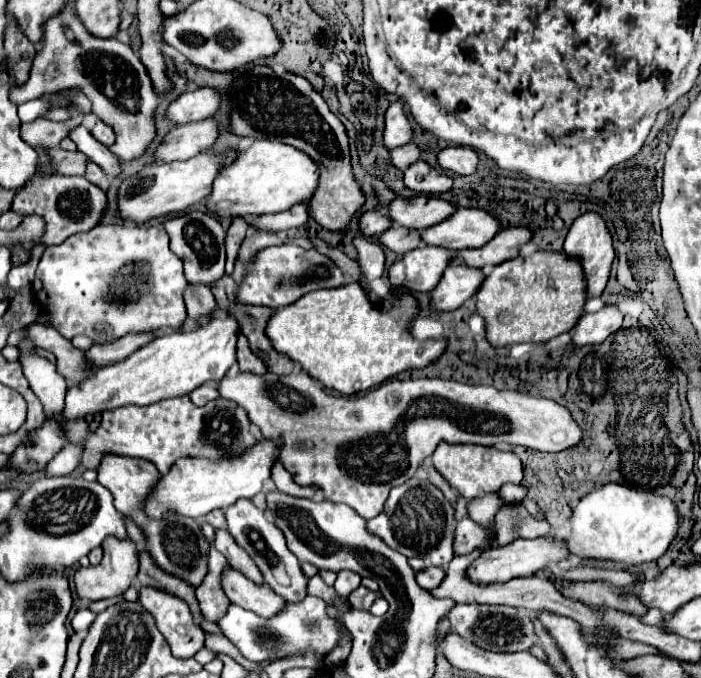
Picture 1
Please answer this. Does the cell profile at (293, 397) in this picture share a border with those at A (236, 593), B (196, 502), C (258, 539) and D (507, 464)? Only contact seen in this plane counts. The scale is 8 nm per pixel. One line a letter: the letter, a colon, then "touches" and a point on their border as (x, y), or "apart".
A: apart
B: touches (276, 444)
C: apart
D: touches (464, 444)

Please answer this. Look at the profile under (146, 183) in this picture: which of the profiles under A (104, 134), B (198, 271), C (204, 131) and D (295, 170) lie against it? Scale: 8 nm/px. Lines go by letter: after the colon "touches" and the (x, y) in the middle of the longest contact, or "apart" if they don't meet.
A: apart
B: touches (173, 215)
C: touches (181, 160)
D: touches (212, 180)

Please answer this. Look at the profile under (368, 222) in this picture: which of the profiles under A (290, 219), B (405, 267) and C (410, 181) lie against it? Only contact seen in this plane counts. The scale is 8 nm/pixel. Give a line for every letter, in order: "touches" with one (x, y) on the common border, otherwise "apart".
A: apart
B: apart
C: apart

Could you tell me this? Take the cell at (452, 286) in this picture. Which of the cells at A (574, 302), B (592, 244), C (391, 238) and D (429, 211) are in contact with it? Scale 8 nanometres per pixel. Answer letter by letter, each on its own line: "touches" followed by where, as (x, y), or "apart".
A: touches (481, 282)
B: apart
C: apart
D: apart

